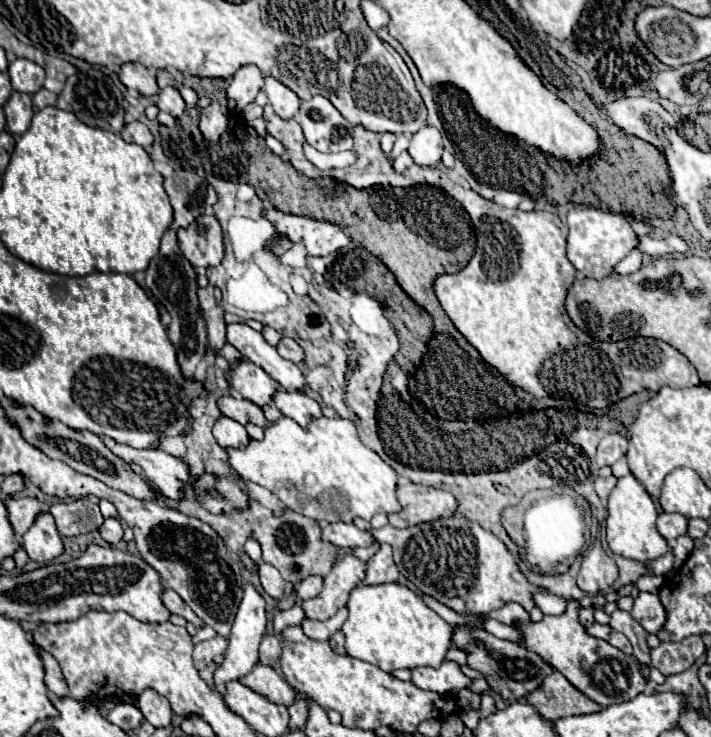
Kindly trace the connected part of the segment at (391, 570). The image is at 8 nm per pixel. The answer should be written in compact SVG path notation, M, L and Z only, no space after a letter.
M381 545L379 553L375 553L369 561L367 561L367 575L365 581L367 585L377 585L377 583L393 583L399 577L399 569L393 563L391 557L391 547L389 545Z

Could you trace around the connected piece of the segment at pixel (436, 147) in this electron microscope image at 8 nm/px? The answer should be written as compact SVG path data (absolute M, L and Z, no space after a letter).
M425 125L419 133L412 136L409 155L421 167L433 167L441 161L443 155L443 139L441 132L435 127Z

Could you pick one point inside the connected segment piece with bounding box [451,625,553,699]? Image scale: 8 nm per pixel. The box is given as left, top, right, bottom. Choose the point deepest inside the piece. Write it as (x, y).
(510, 670)

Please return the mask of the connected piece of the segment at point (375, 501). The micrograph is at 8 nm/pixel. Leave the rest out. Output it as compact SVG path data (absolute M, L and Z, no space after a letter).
M281 417L265 427L261 441L249 439L241 449L225 449L229 465L243 479L267 487L287 509L317 521L345 521L353 517L371 519L375 513L397 513L401 509L395 487L397 473L371 449L367 449L349 419L319 417L307 427Z

